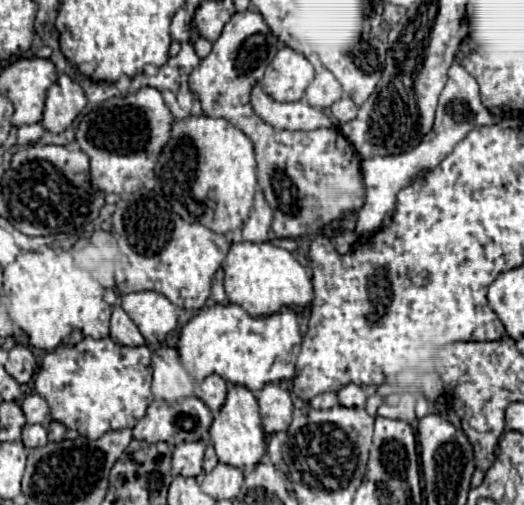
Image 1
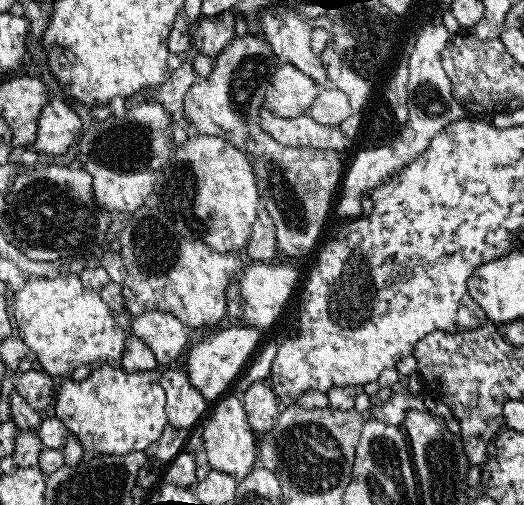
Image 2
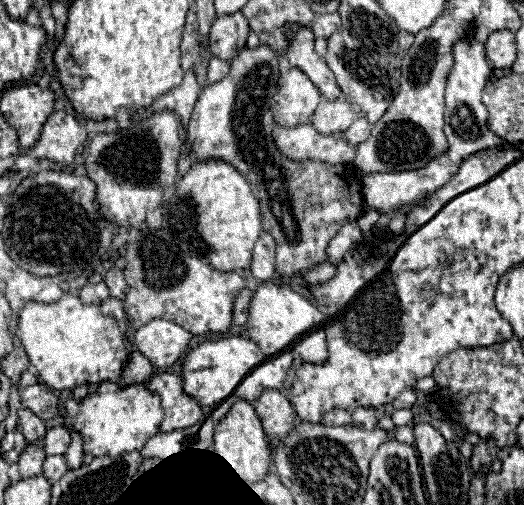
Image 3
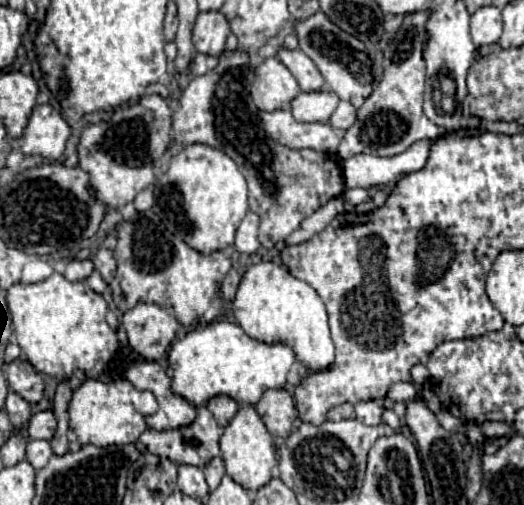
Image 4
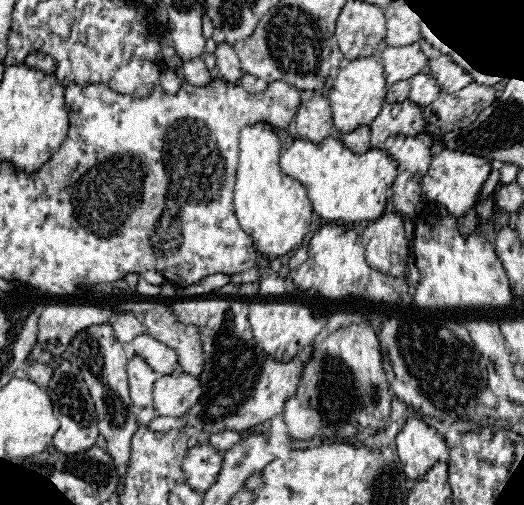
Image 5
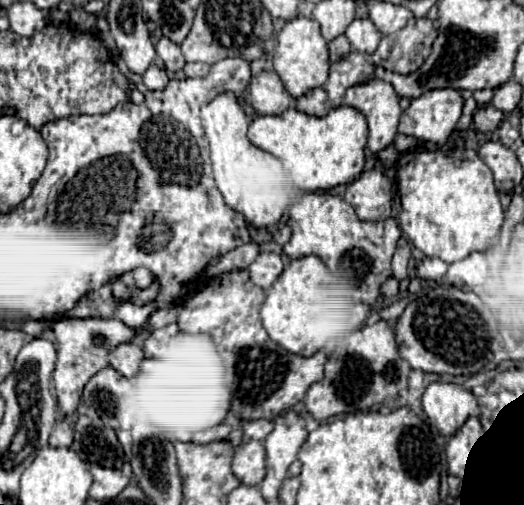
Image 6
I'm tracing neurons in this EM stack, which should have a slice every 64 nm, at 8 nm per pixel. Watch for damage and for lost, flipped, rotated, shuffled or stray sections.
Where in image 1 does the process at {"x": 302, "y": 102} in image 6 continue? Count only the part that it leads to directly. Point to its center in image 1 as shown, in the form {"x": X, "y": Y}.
{"x": 212, "y": 392}

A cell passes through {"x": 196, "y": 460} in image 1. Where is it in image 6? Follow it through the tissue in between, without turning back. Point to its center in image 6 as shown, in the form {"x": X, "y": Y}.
{"x": 365, "y": 37}

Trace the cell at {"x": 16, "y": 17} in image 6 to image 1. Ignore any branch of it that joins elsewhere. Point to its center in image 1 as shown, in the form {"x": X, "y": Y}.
{"x": 520, "y": 417}

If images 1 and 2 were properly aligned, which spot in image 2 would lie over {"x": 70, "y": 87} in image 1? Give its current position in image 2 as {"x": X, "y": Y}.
{"x": 67, "y": 106}

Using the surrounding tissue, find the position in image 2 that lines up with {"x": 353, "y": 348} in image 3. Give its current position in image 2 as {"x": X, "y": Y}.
{"x": 332, "y": 329}

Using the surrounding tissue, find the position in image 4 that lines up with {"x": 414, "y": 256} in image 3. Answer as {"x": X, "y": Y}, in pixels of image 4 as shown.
{"x": 407, "y": 250}

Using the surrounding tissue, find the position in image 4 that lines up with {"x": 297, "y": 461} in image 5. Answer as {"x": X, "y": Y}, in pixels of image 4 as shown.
{"x": 150, "y": 75}

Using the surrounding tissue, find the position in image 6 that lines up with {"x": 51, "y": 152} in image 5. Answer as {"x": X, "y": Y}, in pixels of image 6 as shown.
{"x": 37, "y": 178}

